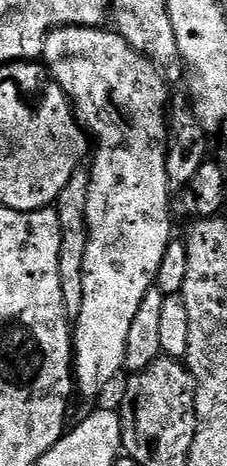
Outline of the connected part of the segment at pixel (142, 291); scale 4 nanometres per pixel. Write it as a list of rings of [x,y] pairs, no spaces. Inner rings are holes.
[[[60,26],[58,30],[52,30],[45,37],[43,62],[49,73],[53,75],[53,79],[61,85],[63,92],[69,97],[73,113],[77,116],[77,121],[88,131],[92,141],[95,143],[95,149],[91,154],[93,166],[91,165],[89,170],[89,191],[87,192],[89,239],[87,240],[87,256],[83,260],[83,308],[72,323],[71,329],[73,332],[73,373],[75,375],[76,389],[85,398],[97,398],[108,388],[109,382],[116,380],[117,373],[122,373],[125,365],[127,332],[131,328],[131,320],[135,320],[135,316],[139,312],[139,304],[143,304],[143,296],[147,296],[147,292],[154,289],[157,273],[159,272],[159,263],[163,260],[163,252],[167,252],[170,242],[174,241],[175,238],[175,234],[173,234],[173,218],[169,215],[171,191],[169,177],[167,176],[167,152],[169,151],[167,111],[171,106],[171,93],[169,94],[169,86],[165,83],[165,78],[161,75],[164,73],[159,67],[150,58],[135,52],[135,48],[131,48],[131,44],[127,44],[127,40],[123,40],[109,28]]]

